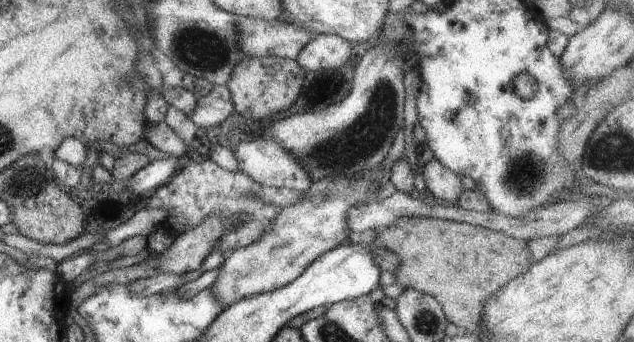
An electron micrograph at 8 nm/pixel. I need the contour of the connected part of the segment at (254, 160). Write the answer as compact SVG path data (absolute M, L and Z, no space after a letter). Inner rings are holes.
M250 139L248 142L240 142L234 147L233 152L241 172L262 186L294 189L303 193L313 182L304 171L304 167L298 161L292 161L292 155L271 139Z

